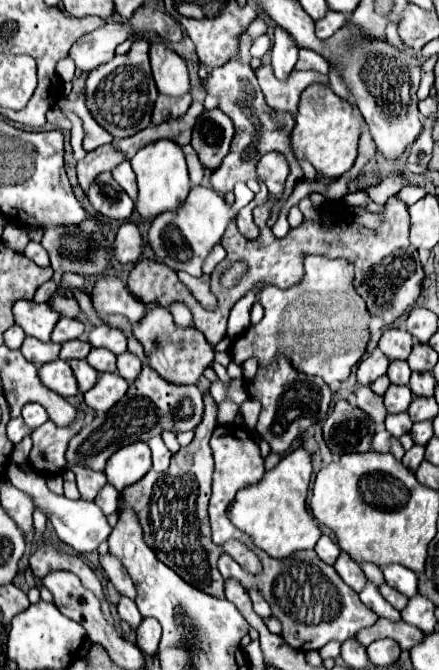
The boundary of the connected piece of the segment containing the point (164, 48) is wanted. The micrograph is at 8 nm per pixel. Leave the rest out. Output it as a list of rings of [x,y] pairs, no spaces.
[[[150,42],[150,64],[156,86],[162,94],[182,96],[190,90],[184,58],[164,42]]]

